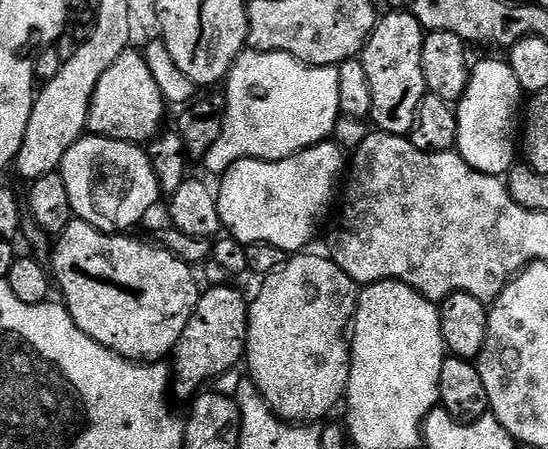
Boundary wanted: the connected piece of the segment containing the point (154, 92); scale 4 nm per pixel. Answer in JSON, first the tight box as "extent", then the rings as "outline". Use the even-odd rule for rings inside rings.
{"extent":[88,48,166,144],"outline":[[[129,48],[106,68],[98,88],[94,88],[92,107],[88,113],[88,130],[102,138],[119,142],[147,144],[161,133],[166,111],[166,99],[150,72],[148,62],[139,49]]]}

